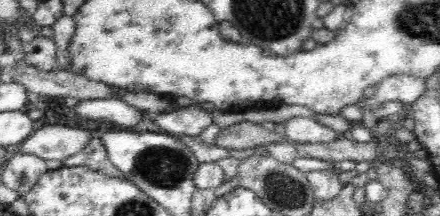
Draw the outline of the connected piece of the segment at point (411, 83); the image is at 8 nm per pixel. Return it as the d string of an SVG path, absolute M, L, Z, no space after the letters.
M391 74L376 85L378 91L366 100L364 108L373 110L386 102L402 102L409 106L419 98L424 89L424 79L407 76L407 74Z

